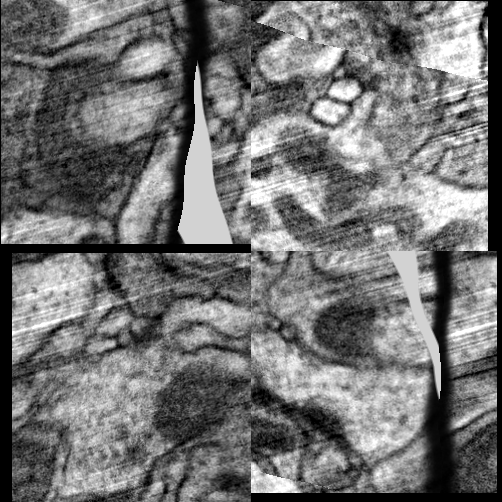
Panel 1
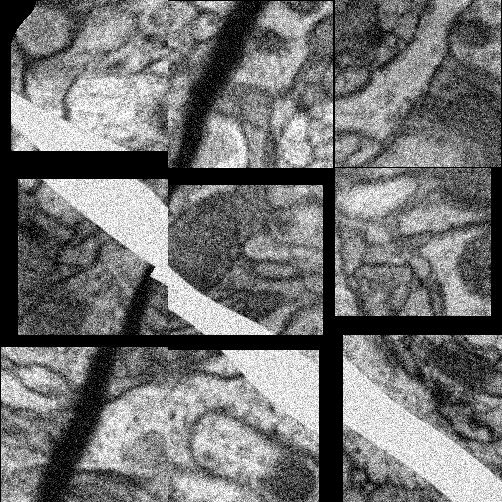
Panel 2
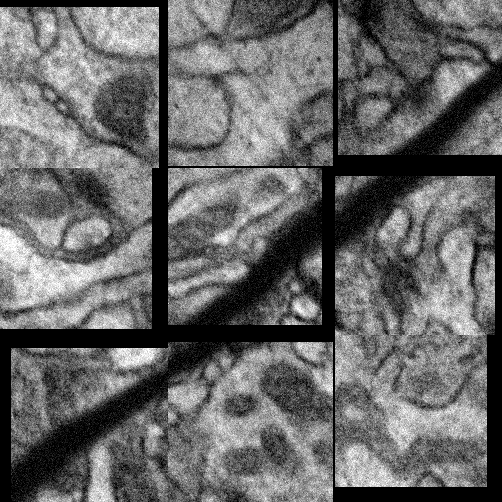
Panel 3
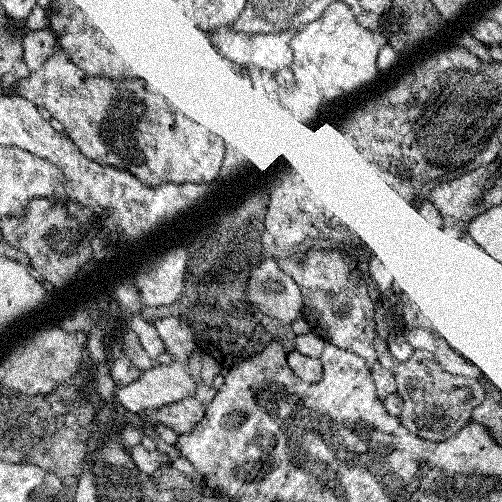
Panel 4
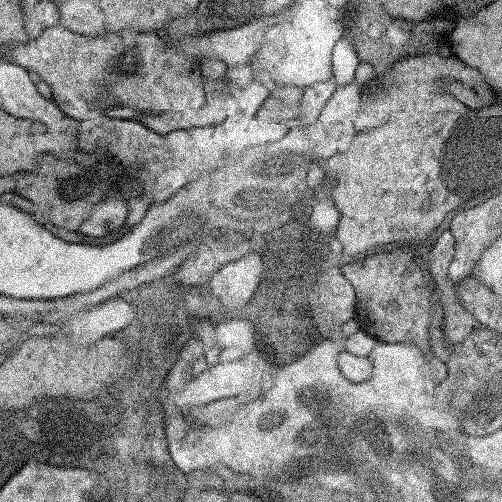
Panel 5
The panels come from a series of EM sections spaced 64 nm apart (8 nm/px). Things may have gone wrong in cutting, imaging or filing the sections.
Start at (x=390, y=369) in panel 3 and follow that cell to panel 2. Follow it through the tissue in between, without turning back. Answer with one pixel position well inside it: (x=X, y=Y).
(x=209, y=24)

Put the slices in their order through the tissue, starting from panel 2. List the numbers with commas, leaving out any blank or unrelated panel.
2, 1, 3, 4, 5

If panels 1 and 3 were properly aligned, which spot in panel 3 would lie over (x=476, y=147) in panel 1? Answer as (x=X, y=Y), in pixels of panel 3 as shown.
(x=428, y=368)

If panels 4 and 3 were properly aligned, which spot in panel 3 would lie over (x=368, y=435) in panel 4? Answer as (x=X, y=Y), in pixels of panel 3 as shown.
(x=366, y=399)

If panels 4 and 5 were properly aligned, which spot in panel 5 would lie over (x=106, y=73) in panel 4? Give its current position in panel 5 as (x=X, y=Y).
(x=101, y=35)

